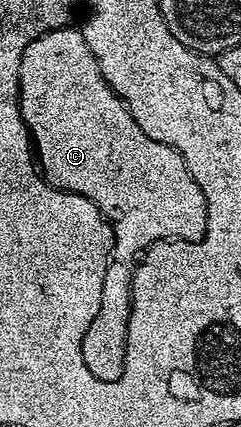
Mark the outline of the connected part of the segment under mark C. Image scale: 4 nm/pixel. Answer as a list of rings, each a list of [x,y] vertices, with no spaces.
[[[74,27],[53,29],[33,41],[29,41],[29,45],[25,45],[25,53],[21,53],[21,69],[19,70],[19,112],[24,125],[27,126],[33,155],[43,178],[59,191],[68,191],[93,201],[93,205],[97,205],[99,212],[107,218],[107,222],[111,225],[113,236],[111,259],[107,262],[105,277],[101,285],[101,305],[97,305],[97,317],[93,317],[89,329],[85,329],[85,337],[81,341],[81,357],[85,361],[85,369],[89,369],[89,373],[93,373],[93,377],[106,383],[112,383],[123,375],[127,360],[127,334],[129,333],[129,317],[131,316],[131,279],[135,276],[135,268],[143,252],[155,243],[173,239],[184,239],[186,243],[202,243],[207,235],[205,193],[201,193],[201,185],[197,185],[197,181],[193,181],[193,173],[189,173],[181,153],[177,153],[169,145],[161,145],[161,141],[153,141],[153,137],[145,137],[141,125],[137,125],[137,121],[131,115],[131,108],[119,98],[118,93],[105,81],[97,57],[93,57],[93,49],[89,49],[89,45],[85,45],[85,37],[81,37],[79,30]]]

